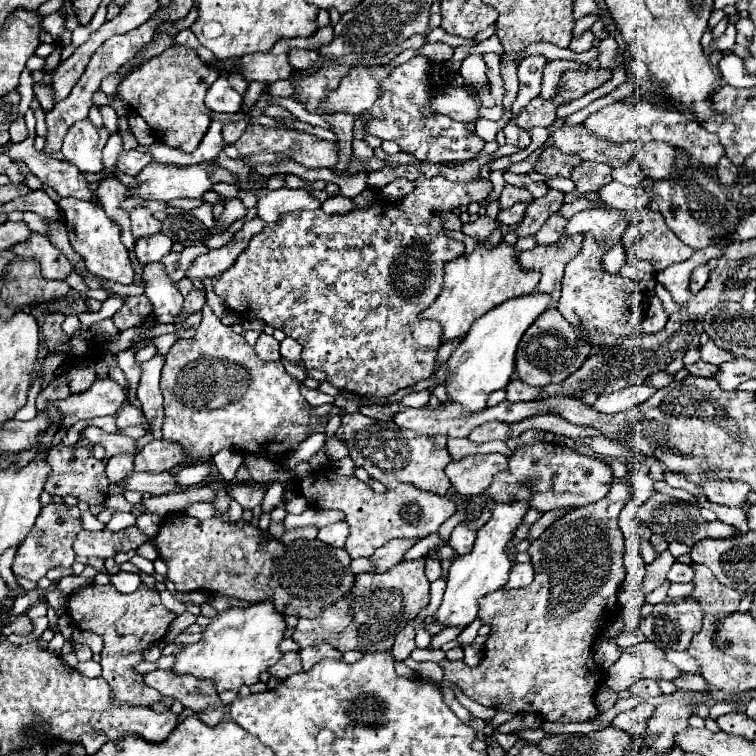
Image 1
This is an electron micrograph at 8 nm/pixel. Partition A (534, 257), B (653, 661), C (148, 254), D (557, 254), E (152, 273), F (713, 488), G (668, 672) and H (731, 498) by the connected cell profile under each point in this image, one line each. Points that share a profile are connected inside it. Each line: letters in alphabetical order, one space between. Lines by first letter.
A D
B G
C
E
F H

